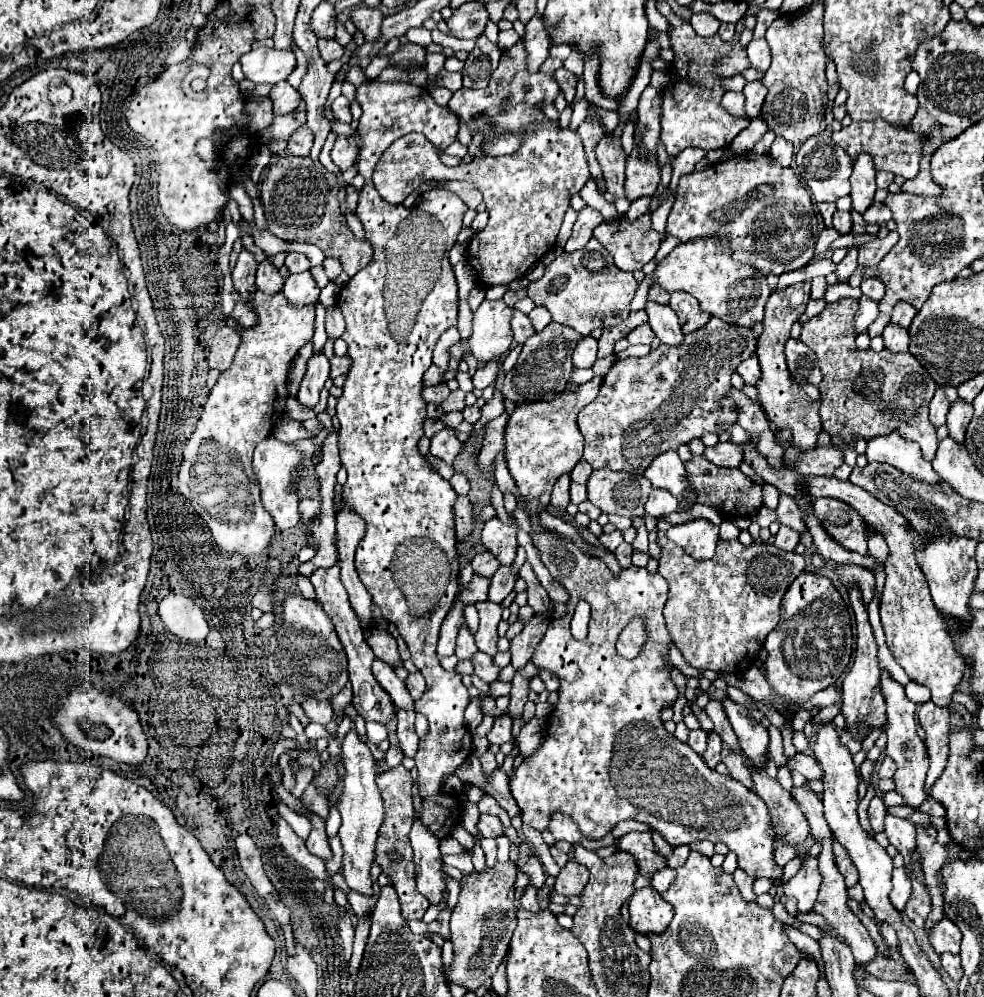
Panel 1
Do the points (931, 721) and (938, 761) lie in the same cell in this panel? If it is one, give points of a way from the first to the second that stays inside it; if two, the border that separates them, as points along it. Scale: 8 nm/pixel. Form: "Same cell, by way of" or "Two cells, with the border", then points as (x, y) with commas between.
Same cell, by way of (927, 727)

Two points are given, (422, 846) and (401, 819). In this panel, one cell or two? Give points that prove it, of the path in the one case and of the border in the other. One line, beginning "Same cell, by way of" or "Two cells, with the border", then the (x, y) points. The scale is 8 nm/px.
Two cells, with the border (417, 818), (409, 834), (414, 852), (416, 885), (417, 890), (425, 895), (430, 905)

